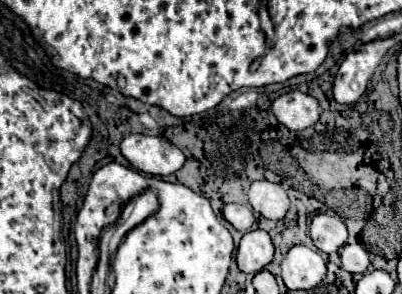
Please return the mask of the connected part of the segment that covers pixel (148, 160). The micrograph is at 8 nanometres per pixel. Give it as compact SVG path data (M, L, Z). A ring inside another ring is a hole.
M129 134L121 142L121 154L133 168L151 176L169 176L185 164L183 152L161 136Z

